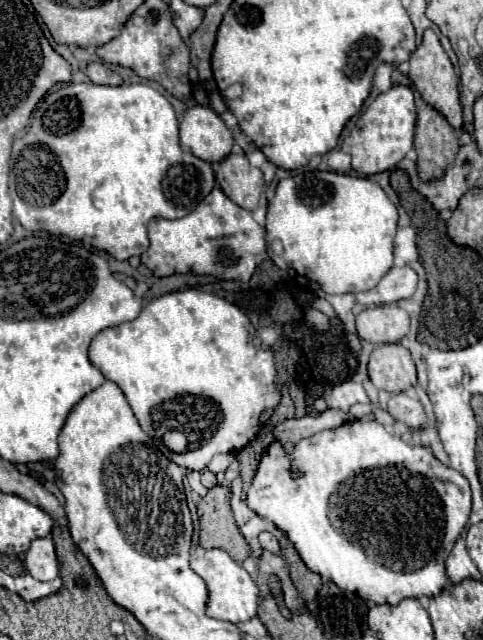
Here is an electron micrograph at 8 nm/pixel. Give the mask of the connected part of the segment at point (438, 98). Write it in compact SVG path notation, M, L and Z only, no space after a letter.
M426 29L422 45L412 53L408 77L412 79L416 91L422 95L422 99L430 107L440 111L448 119L448 123L460 133L464 121L462 121L462 107L460 107L460 101L458 101L458 77L456 77L454 67L452 67L452 61L448 59L446 51L442 49L442 45L438 41L438 35L432 29Z

